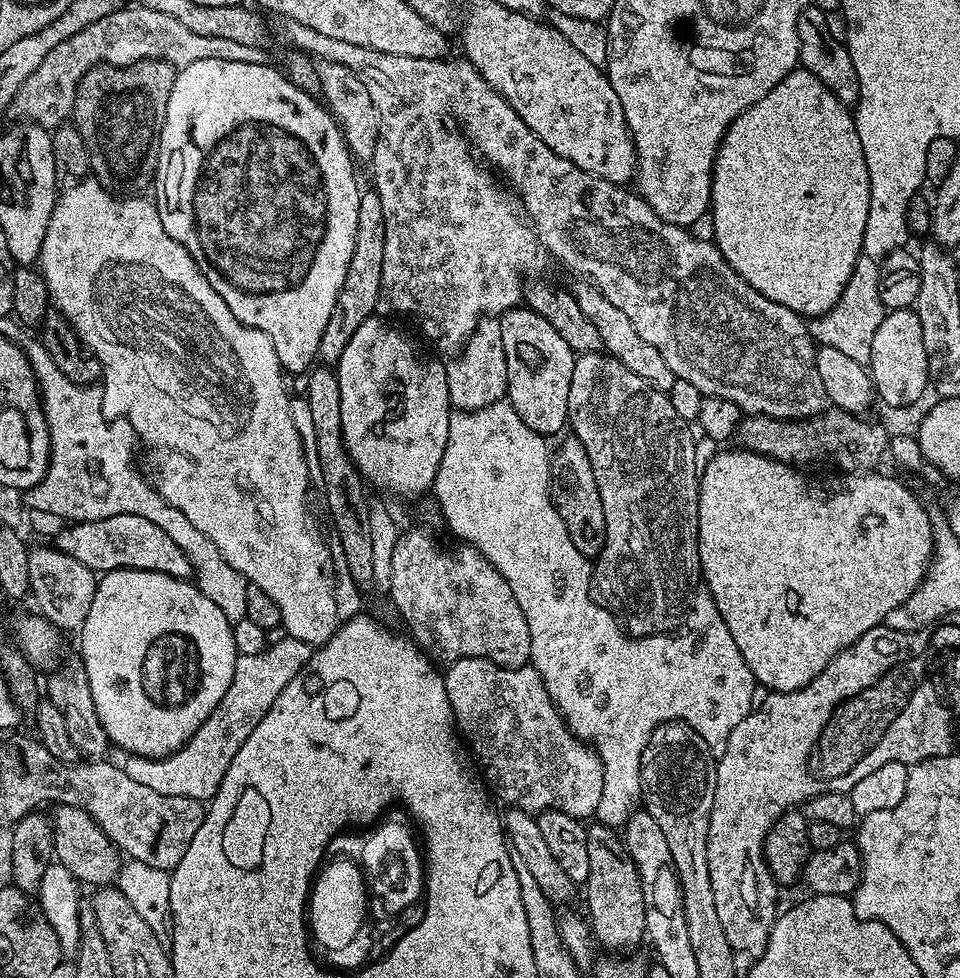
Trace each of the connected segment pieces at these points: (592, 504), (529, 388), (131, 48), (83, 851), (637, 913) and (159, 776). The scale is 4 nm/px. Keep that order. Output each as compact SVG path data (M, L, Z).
M568 434L564 438L565 440L557 448L555 445L550 452L552 465L548 492L552 495L552 505L558 510L558 518L566 522L570 542L574 542L574 546L584 556L595 558L600 555L606 542L606 530L602 498L598 494L598 482L594 478L594 466L590 466L586 446L582 446L576 436Z
M527 306L509 308L499 317L502 346L506 350L508 391L506 399L518 410L518 418L539 436L552 438L555 432L563 433L568 424L570 378L574 375L577 353L562 339L562 334Z
M120 6L115 12L106 14L104 18L54 46L18 90L10 112L16 118L27 118L31 123L40 124L49 130L59 128L72 115L74 98L82 78L97 64L115 64L117 68L125 68L127 64L137 64L139 60L165 60L179 70L190 66L190 62L200 62L202 58L266 64L270 60L266 53L264 48L242 46L242 42L233 42L227 38L206 38L202 34L194 34L194 30L182 26L178 18L170 18L170 14L162 14L147 6Z
M65 804L55 805L56 816L51 817L52 821L52 850L55 863L66 866L70 874L80 881L81 885L88 886L112 886L117 883L120 867L122 865L122 853L116 844L110 840L86 814L86 810L77 810L74 806Z
M599 822L591 823L587 829L590 874L585 880L584 890L589 927L599 945L601 942L614 950L612 952L633 951L632 948L645 939L645 898L642 895L641 876L621 835L615 829Z
M285 635L284 640L273 639L262 654L246 654L236 657L234 678L230 682L230 690L222 694L222 702L198 726L198 730L184 743L180 749L170 756L133 756L125 755L122 767L134 782L147 786L150 790L158 790L163 796L181 796L205 802L216 795L218 786L222 786L222 778L226 778L226 770L230 770L230 762L234 762L234 754L238 754L242 742L250 738L254 726L266 718L270 706L274 706L274 698L286 690L286 682L306 666L311 658L313 645L302 642L298 638Z

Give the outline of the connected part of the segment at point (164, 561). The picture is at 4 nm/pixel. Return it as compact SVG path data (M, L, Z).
M114 514L114 518L98 518L94 522L69 523L55 536L54 544L61 552L97 574L133 568L170 574L179 580L191 581L194 576L190 558L182 554L174 538L170 538L162 526L138 514Z

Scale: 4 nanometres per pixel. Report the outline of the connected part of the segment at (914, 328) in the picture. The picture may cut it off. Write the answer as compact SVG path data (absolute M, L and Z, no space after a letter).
M893 308L885 311L882 326L878 326L874 338L868 341L867 367L872 373L872 383L876 389L877 397L881 401L884 399L892 408L908 408L923 398L924 391L929 391L930 381L922 327L918 320L918 314L912 308Z

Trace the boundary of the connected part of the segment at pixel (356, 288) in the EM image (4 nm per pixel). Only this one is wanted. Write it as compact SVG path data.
M375 190L361 191L358 202L358 230L354 230L354 254L350 254L350 266L346 270L346 282L342 282L342 290L338 294L338 302L334 302L334 310L330 314L330 322L326 322L326 330L322 330L319 359L325 365L334 366L342 358L342 350L354 338L358 326L366 322L377 311L376 303L382 300L382 254L386 251L386 214L382 214L382 198Z

